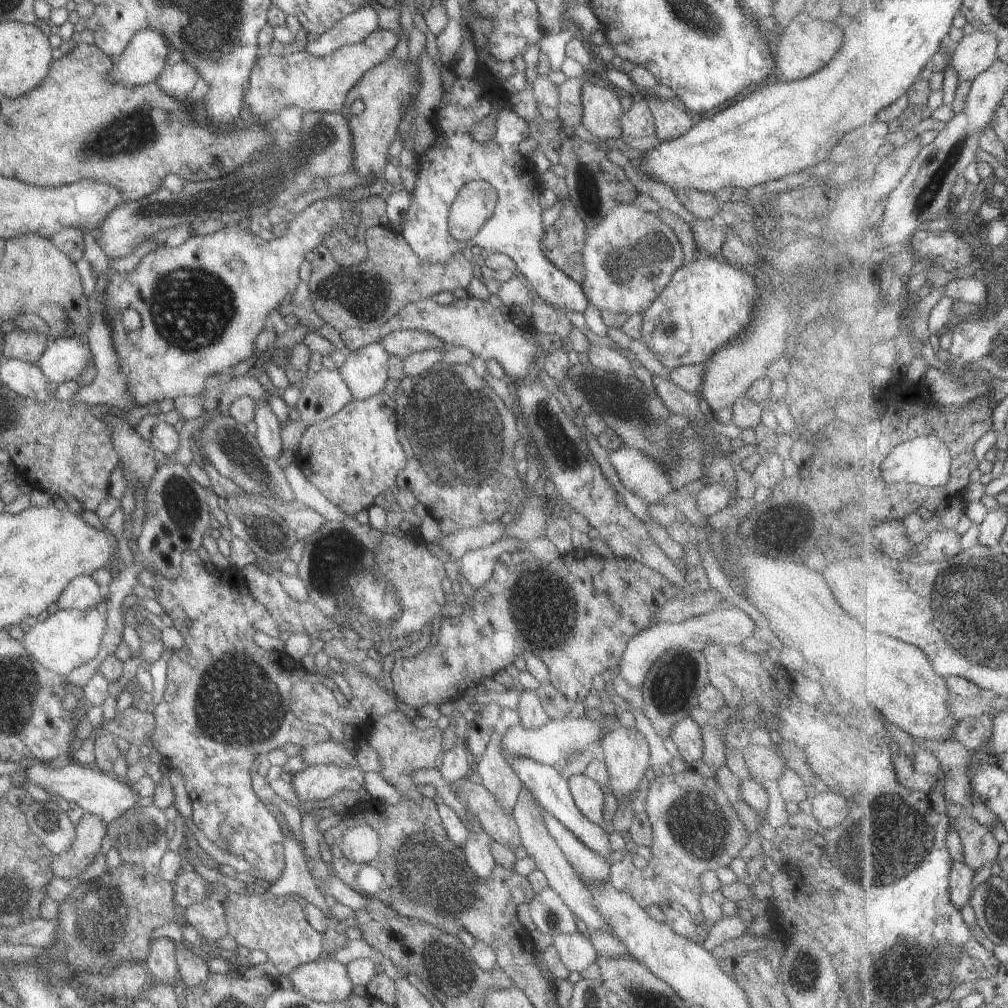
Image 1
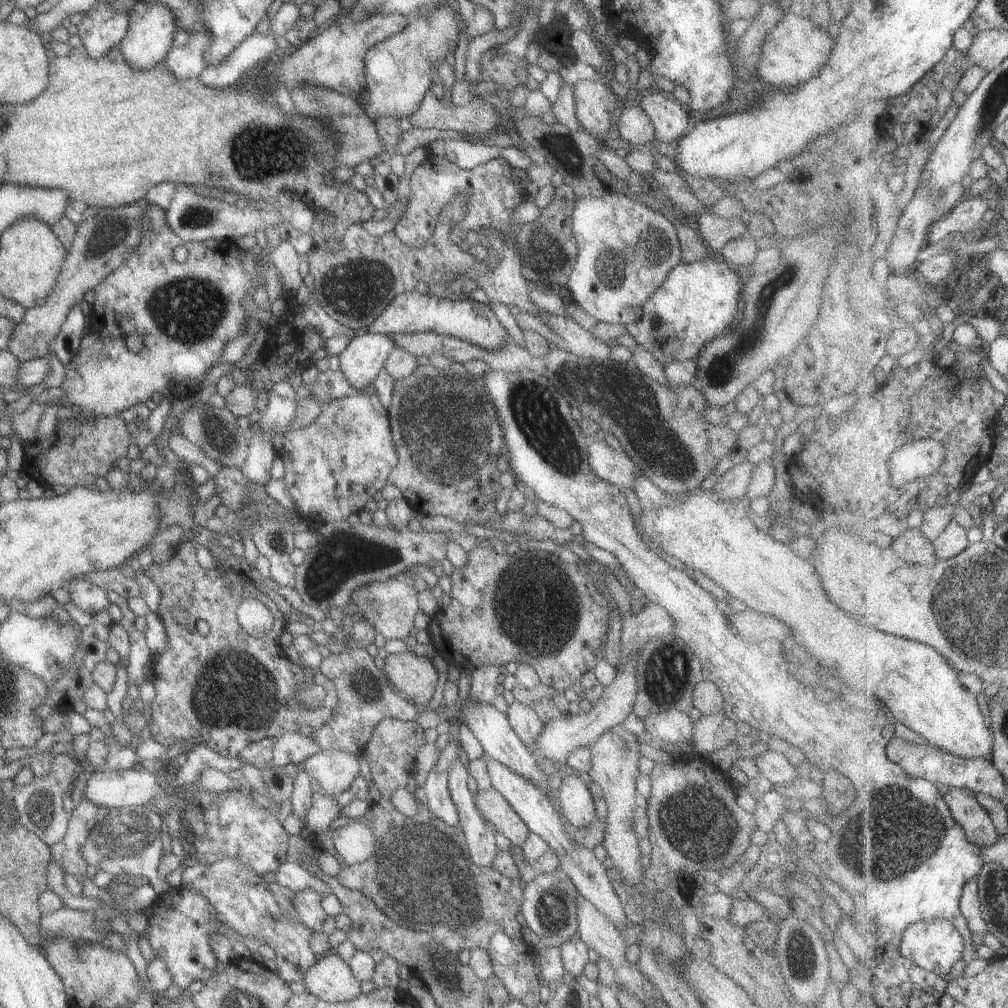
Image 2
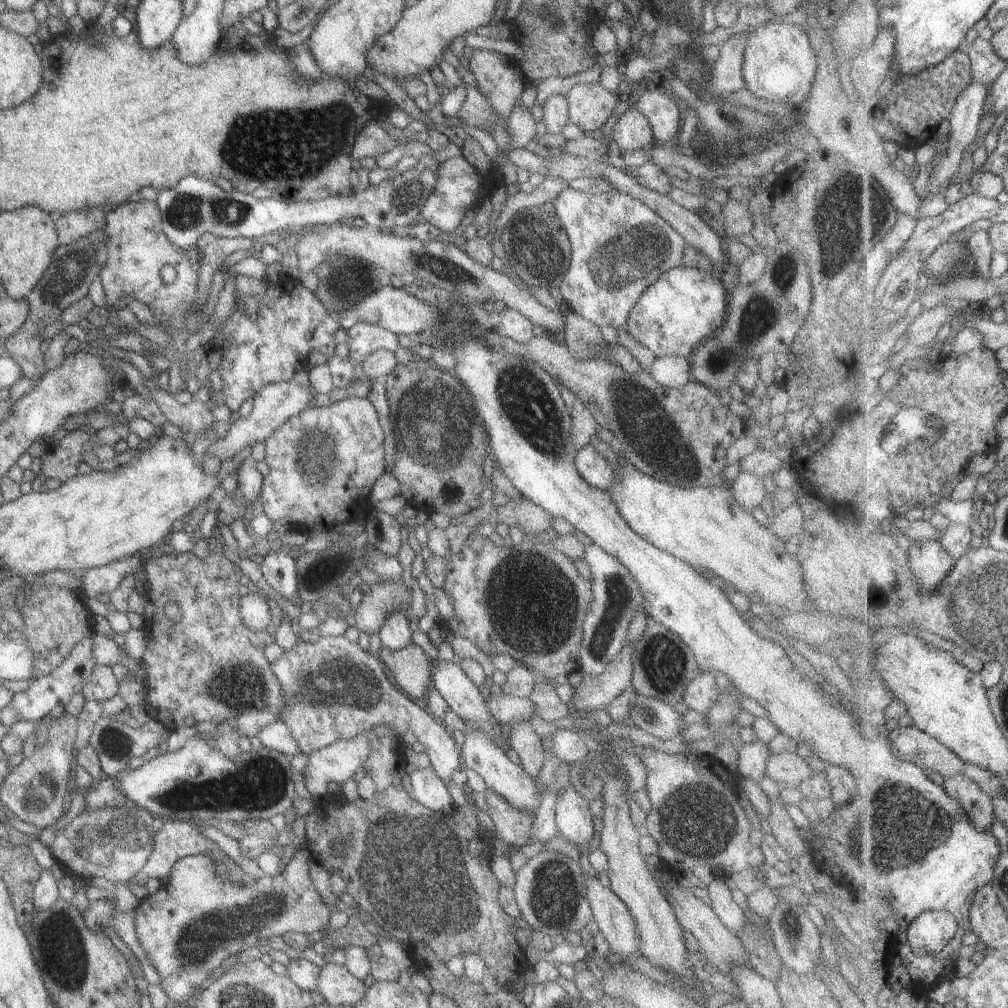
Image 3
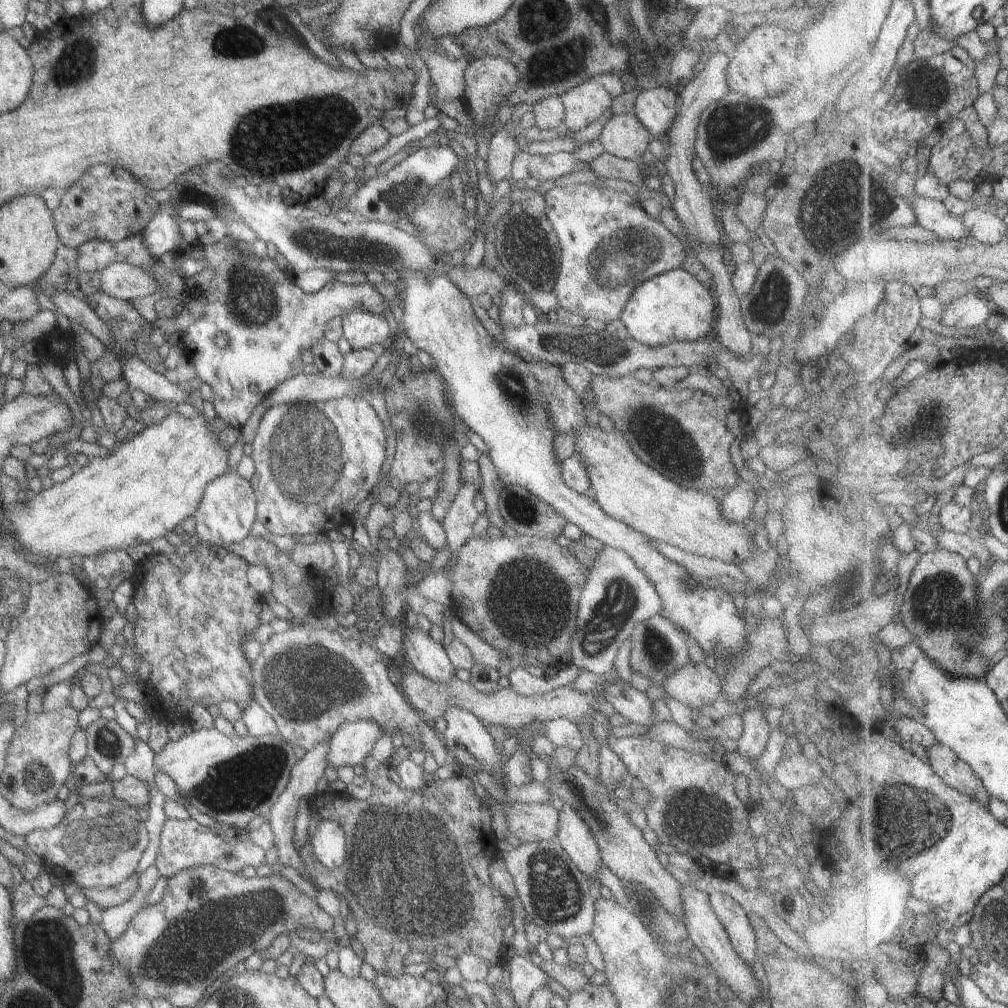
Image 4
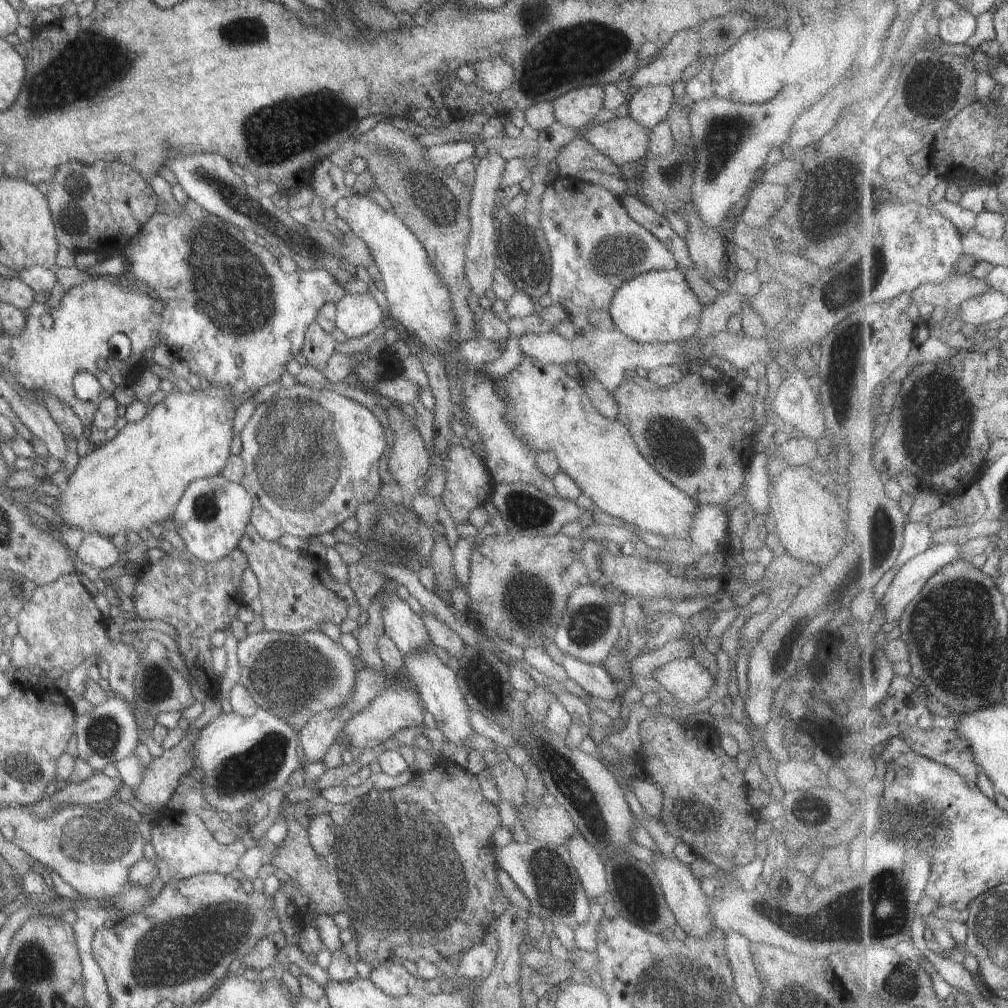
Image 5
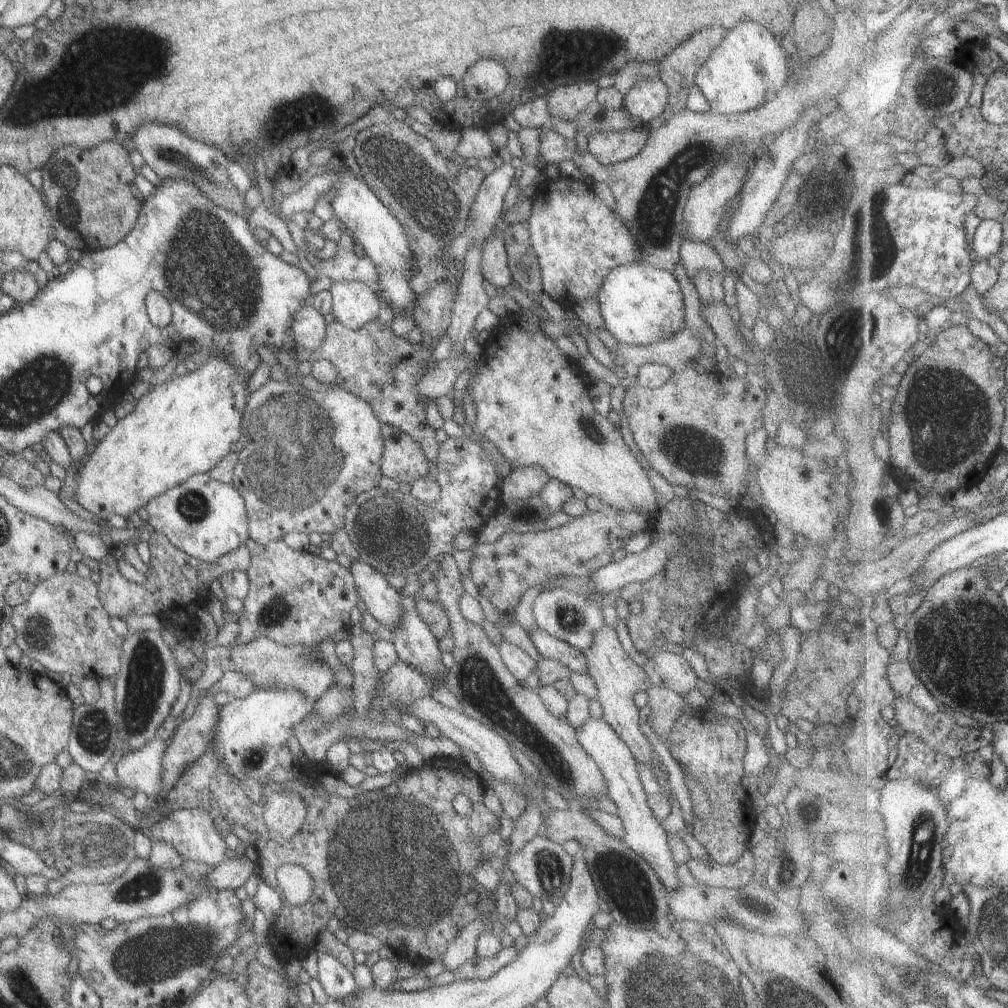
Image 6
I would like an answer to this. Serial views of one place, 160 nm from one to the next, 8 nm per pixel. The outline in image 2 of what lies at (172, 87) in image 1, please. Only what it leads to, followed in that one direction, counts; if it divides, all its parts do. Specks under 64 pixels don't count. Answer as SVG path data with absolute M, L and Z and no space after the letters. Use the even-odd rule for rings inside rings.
M189 30L187 42L182 46L171 46L164 57L163 64L175 78L195 78L205 68L203 50L209 46L209 32Z

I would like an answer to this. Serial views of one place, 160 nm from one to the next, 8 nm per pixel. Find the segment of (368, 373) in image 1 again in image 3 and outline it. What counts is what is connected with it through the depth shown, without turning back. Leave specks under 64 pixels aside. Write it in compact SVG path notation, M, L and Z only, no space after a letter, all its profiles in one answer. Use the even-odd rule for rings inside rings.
M355 322L351 328L347 328L346 344L349 347L347 359L354 366L363 360L363 356L375 350L382 349L391 353L401 351L397 336L393 332L367 322Z

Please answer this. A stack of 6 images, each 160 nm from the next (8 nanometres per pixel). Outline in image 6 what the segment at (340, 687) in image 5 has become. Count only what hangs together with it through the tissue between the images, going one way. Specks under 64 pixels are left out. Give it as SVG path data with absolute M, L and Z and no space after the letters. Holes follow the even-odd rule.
M205 608L195 613L199 624L205 629L205 650L203 652L205 669L201 672L201 676L195 682L191 683L191 700L195 700L195 696L199 698L201 692L208 690L227 670L237 670L247 674L254 681L254 688L261 686L270 686L271 684L281 684L281 686L291 686L291 688L299 688L311 702L315 703L327 688L333 686L332 670L325 666L323 662L319 662L315 658L315 652L310 648L303 646L277 646L271 643L267 638L259 638L251 640L242 647L229 648L229 645L217 646L211 640L215 638L218 628L214 625L213 618Z

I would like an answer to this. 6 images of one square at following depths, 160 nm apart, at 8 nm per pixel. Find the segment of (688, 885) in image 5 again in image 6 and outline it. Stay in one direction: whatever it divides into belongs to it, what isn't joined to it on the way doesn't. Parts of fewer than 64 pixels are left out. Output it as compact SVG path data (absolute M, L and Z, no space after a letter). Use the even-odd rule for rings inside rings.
M588 715L587 720L579 728L573 728L573 732L577 744L583 748L589 759L593 760L605 782L606 796L615 805L617 810L615 816L619 818L624 830L622 837L624 846L633 850L649 864L666 892L677 888L681 883L675 875L676 863L671 860L665 831L647 808L646 793L639 781L638 768L635 766L631 752L602 719Z

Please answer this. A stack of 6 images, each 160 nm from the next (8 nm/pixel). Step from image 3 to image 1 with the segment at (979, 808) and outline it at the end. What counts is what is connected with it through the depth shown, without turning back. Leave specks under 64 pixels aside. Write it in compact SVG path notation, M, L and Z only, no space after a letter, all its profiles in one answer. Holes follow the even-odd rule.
M964 812L953 824L964 849L963 862L974 871L981 870L987 864L997 863L1000 844L985 825L979 824L970 813Z

